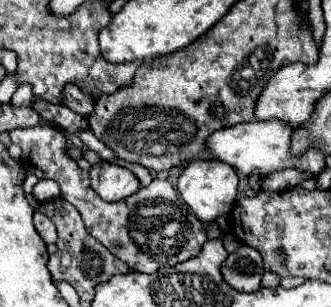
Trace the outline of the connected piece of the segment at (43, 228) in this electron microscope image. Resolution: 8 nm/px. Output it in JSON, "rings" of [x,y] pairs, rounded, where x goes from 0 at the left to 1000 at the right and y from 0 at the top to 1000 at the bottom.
{"rings":[[[106,691],[106,697],[100,697],[100,730],[106,730],[118,769],[136,782],[136,795],[166,795],[166,788],[172,788],[166,730],[160,730],[142,704],[130,704],[124,691]]]}

